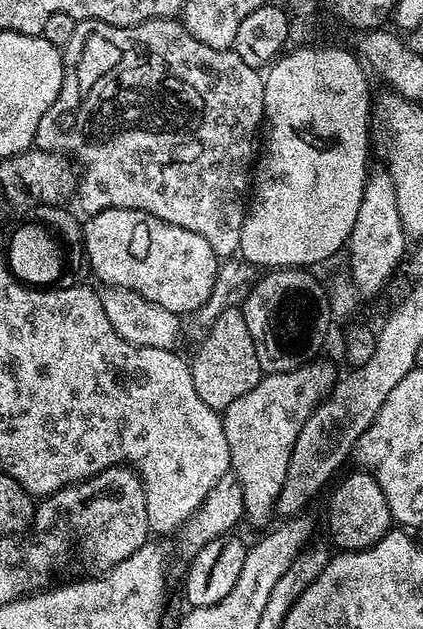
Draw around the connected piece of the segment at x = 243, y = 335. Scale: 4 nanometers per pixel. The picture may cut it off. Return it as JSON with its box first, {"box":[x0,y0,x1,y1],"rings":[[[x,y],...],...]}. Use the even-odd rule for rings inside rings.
{"box":[190,306,262,410],"rings":[[[224,306],[219,311],[221,312],[217,314],[208,337],[197,346],[196,353],[190,356],[190,367],[198,398],[202,398],[206,406],[223,410],[236,398],[242,397],[242,394],[254,390],[254,386],[258,386],[262,378],[262,373],[241,309],[236,306]]]}

